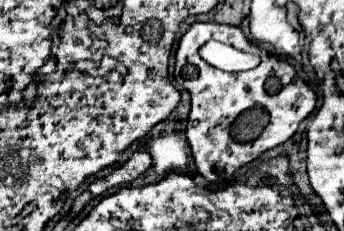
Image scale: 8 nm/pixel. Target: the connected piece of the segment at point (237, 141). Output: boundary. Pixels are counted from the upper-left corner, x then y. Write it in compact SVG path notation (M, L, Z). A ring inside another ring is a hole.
M194 23L184 37L180 39L188 55L180 57L178 63L192 63L198 67L198 77L184 81L184 87L192 95L192 111L188 119L186 137L194 155L198 173L210 181L210 173L222 169L226 175L232 175L242 165L248 165L264 151L288 141L302 119L306 119L316 107L316 93L298 77L296 69L258 45L250 43L240 27L220 25L220 23ZM208 39L228 43L240 51L256 51L262 55L262 63L252 71L242 73L224 73L210 67L194 49L204 45ZM252 107L260 111L250 111Z

